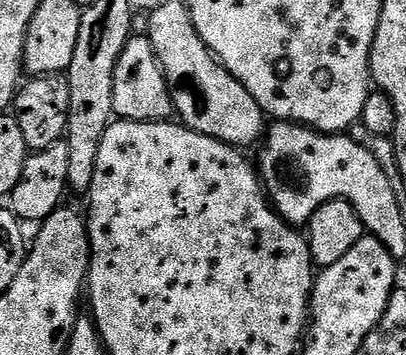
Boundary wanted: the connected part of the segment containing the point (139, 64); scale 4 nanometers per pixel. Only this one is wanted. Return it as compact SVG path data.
M135 34L128 40L113 76L113 110L121 120L137 122L167 122L173 116L173 88L155 57L151 41L146 35Z

